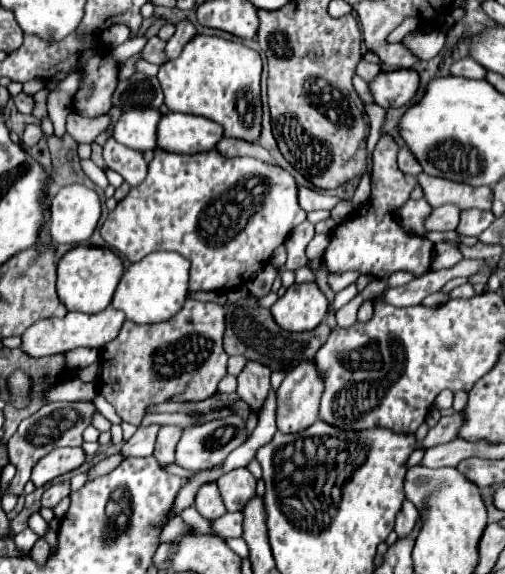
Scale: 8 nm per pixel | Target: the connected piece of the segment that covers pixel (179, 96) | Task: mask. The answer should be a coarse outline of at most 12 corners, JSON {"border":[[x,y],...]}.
{"border":[[196,35],[160,65],[170,111],[256,141],[258,51]]}

